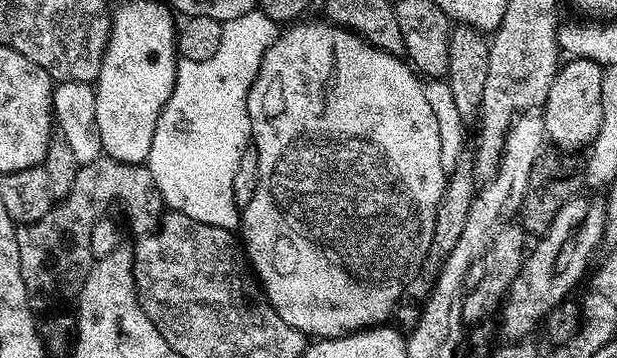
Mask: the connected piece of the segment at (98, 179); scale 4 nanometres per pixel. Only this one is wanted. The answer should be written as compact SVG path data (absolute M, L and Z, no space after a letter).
M101 155L93 162L79 165L77 178L73 181L73 190L69 190L69 194L66 198L58 201L58 203L52 207L51 212L49 214L45 214L45 218L37 218L37 222L25 224L19 228L19 233L17 234L17 250L21 253L21 278L25 278L25 290L29 294L29 306L36 314L43 314L43 312L45 312L44 314L50 313L52 310L55 310L50 310L50 308L55 308L58 304L65 303L66 300L74 301L76 297L78 297L79 291L83 289L83 283L85 282L85 278L89 274L89 270L93 263L93 257L89 250L89 234L91 233L91 227L93 227L97 221L104 219L104 217L108 215L107 207L110 206L111 200L120 200L120 202L123 203L123 216L127 219L128 226L135 231L134 235L136 237L148 236L148 234L154 232L155 229L159 227L160 222L163 221L165 205L161 198L161 190L157 190L157 182L153 182L151 169L143 164L117 164L112 161L111 157Z

